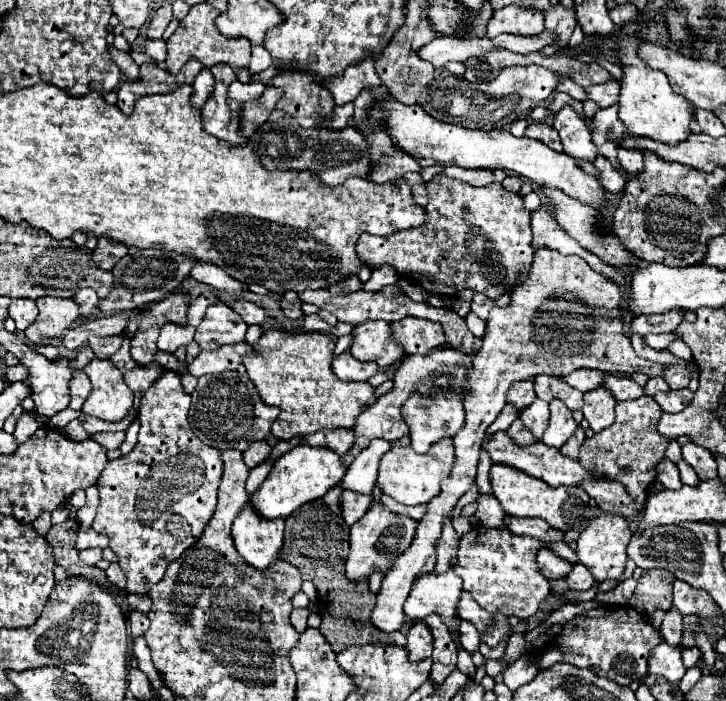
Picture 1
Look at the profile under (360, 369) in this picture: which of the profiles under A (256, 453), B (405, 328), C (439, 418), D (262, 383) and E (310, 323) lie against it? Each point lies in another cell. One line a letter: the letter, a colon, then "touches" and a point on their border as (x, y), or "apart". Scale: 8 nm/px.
A: apart
B: apart
C: apart
D: touches (339, 378)
E: apart

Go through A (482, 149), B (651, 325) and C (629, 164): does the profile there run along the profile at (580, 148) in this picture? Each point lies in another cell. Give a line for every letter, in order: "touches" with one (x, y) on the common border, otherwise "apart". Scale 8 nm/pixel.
A: touches (568, 155)
B: apart
C: apart

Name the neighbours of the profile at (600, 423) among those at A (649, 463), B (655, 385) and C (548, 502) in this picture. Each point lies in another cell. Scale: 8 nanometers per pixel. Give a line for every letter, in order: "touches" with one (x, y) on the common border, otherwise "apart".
A: touches (613, 420)
B: apart
C: apart

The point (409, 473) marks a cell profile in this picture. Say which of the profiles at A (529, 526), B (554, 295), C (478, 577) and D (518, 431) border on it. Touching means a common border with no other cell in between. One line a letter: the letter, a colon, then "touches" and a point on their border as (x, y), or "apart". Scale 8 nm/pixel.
A: apart
B: touches (449, 474)
C: apart
D: apart

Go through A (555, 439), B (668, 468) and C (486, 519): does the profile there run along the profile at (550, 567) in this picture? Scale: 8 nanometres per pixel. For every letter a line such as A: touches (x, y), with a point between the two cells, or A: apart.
A: apart
B: apart
C: apart

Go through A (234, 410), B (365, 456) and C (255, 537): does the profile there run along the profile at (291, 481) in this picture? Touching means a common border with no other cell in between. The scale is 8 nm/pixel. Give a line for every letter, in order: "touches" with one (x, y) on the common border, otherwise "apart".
A: apart
B: touches (342, 477)
C: touches (263, 517)

